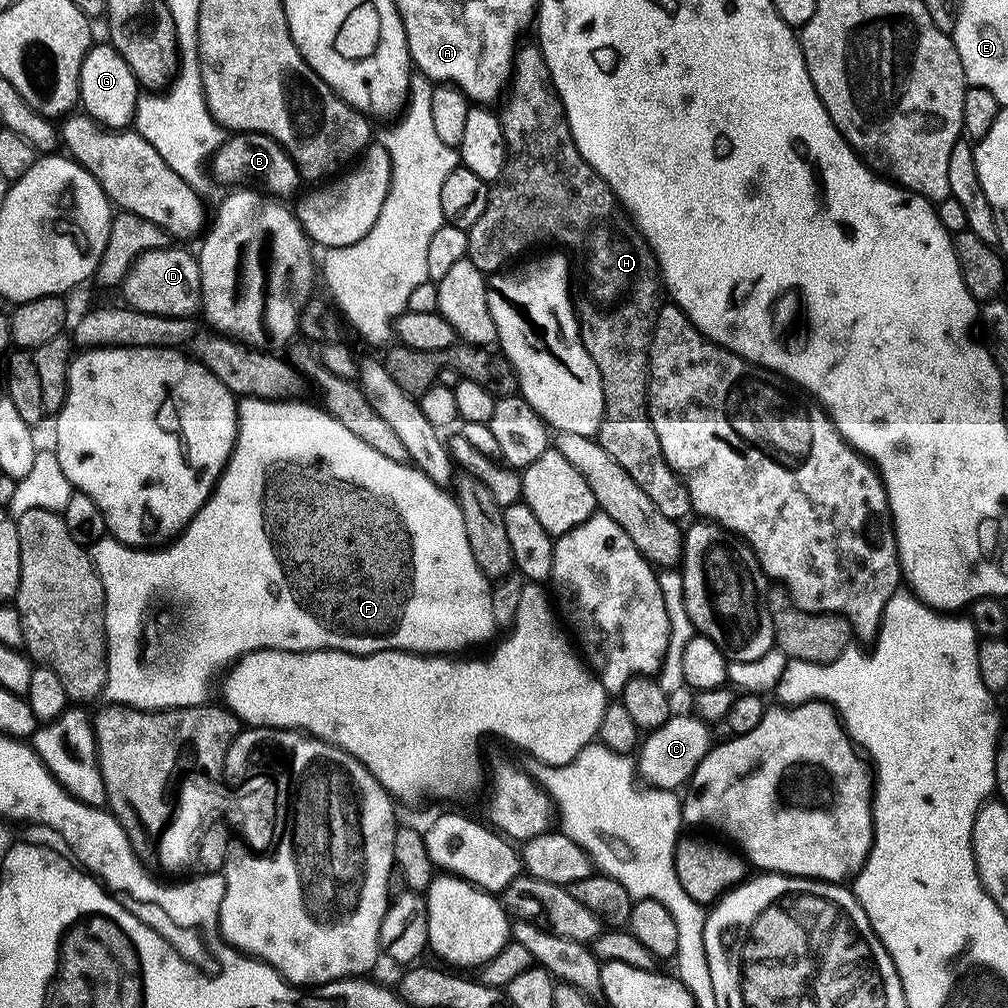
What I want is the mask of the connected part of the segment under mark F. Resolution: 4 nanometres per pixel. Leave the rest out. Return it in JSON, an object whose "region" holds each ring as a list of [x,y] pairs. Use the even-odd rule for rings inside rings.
{"region":[[[245,399],[240,404],[240,433],[236,439],[236,449],[232,451],[232,457],[224,469],[224,476],[204,509],[192,519],[192,523],[175,542],[155,550],[137,550],[121,544],[115,538],[105,538],[91,549],[92,560],[108,595],[105,624],[112,624],[112,632],[116,632],[116,636],[112,636],[116,644],[109,644],[108,648],[116,648],[116,652],[132,652],[132,656],[120,656],[120,660],[116,660],[116,692],[128,692],[128,696],[136,696],[136,684],[140,684],[140,696],[152,696],[152,688],[156,688],[156,696],[180,696],[185,702],[200,702],[205,696],[200,692],[192,692],[192,688],[210,688],[210,678],[214,672],[223,673],[231,669],[240,657],[248,656],[251,652],[348,652],[351,656],[415,652],[417,656],[452,658],[467,653],[464,652],[467,648],[476,648],[486,643],[492,635],[497,635],[493,585],[474,560],[459,503],[455,499],[451,500],[449,493],[439,488],[419,468],[411,463],[390,462],[390,458],[366,446],[362,438],[354,438],[346,426],[342,426],[327,412],[300,403]],[[164,596],[172,596],[172,604],[188,604],[188,620],[192,620],[192,624],[184,624],[184,628],[180,628],[180,624],[172,624],[172,636],[164,636]],[[145,646],[148,647],[148,668],[144,668],[142,659]]]}

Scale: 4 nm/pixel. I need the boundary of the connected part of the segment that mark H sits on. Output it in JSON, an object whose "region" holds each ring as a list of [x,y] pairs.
{"region":[[[535,43],[527,44],[516,53],[512,82],[503,101],[504,112],[499,113],[506,134],[508,161],[500,179],[491,185],[486,212],[468,230],[470,250],[467,260],[474,262],[474,266],[485,274],[500,274],[509,267],[508,260],[526,255],[539,244],[560,239],[569,248],[567,251],[571,259],[584,267],[584,297],[578,300],[580,337],[590,358],[594,358],[594,366],[598,366],[598,374],[602,374],[604,421],[598,437],[600,444],[606,454],[610,454],[610,458],[614,458],[614,462],[618,462],[618,466],[622,466],[622,470],[626,470],[626,474],[630,474],[630,478],[642,486],[650,502],[654,502],[654,506],[658,506],[666,518],[684,522],[687,516],[693,515],[690,490],[666,462],[662,442],[658,442],[658,434],[654,434],[648,413],[648,355],[652,349],[652,331],[656,328],[656,319],[666,303],[660,263],[656,261],[652,247],[636,223],[624,211],[614,190],[610,190],[594,166],[582,158],[582,150],[578,150],[572,137],[566,106],[554,86],[544,51]]]}

